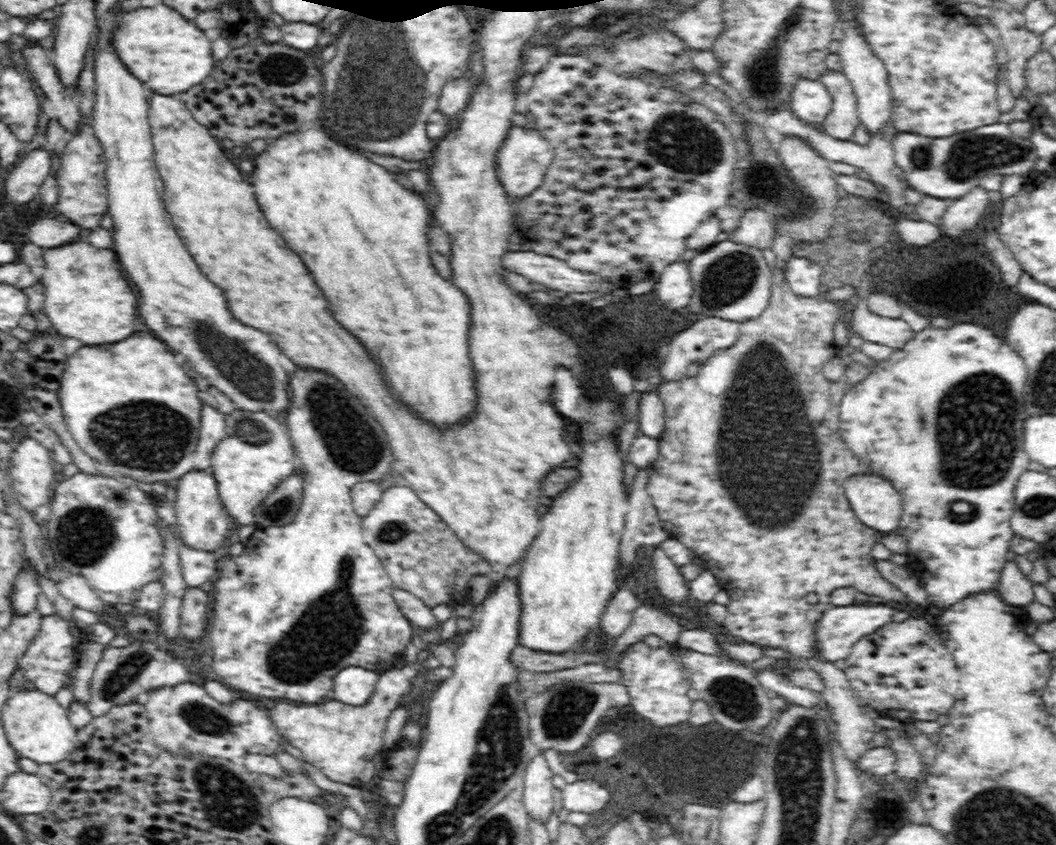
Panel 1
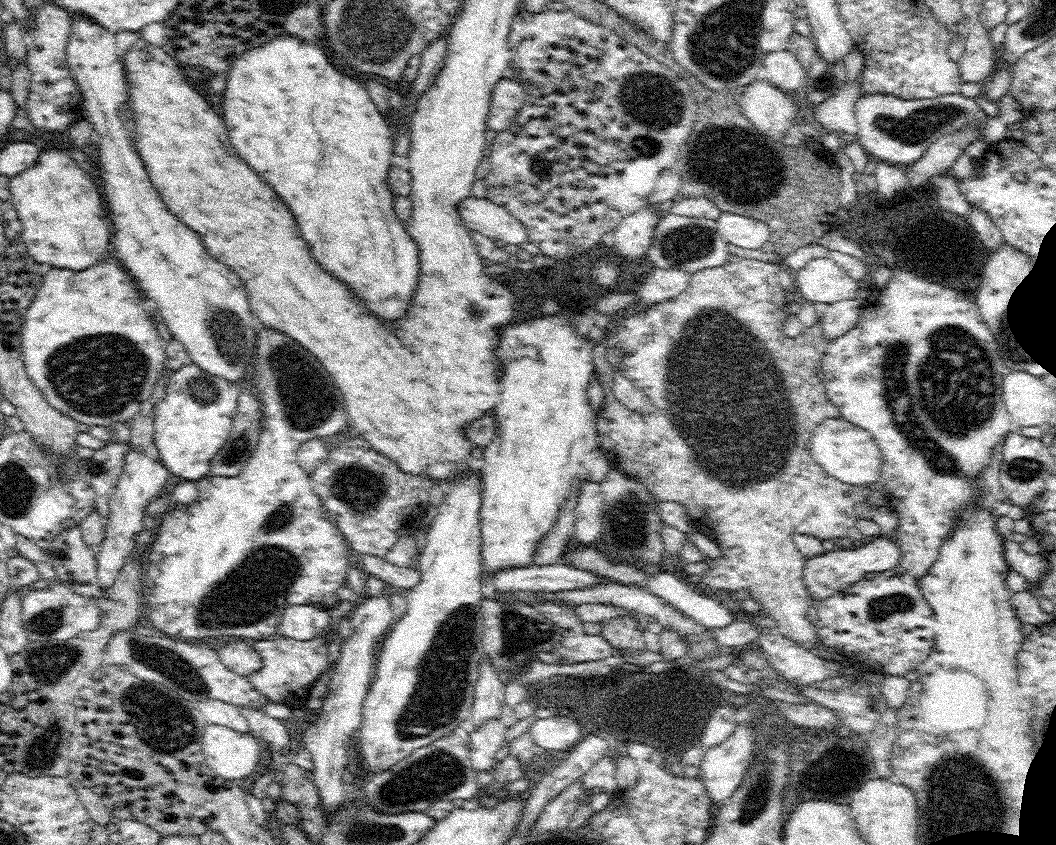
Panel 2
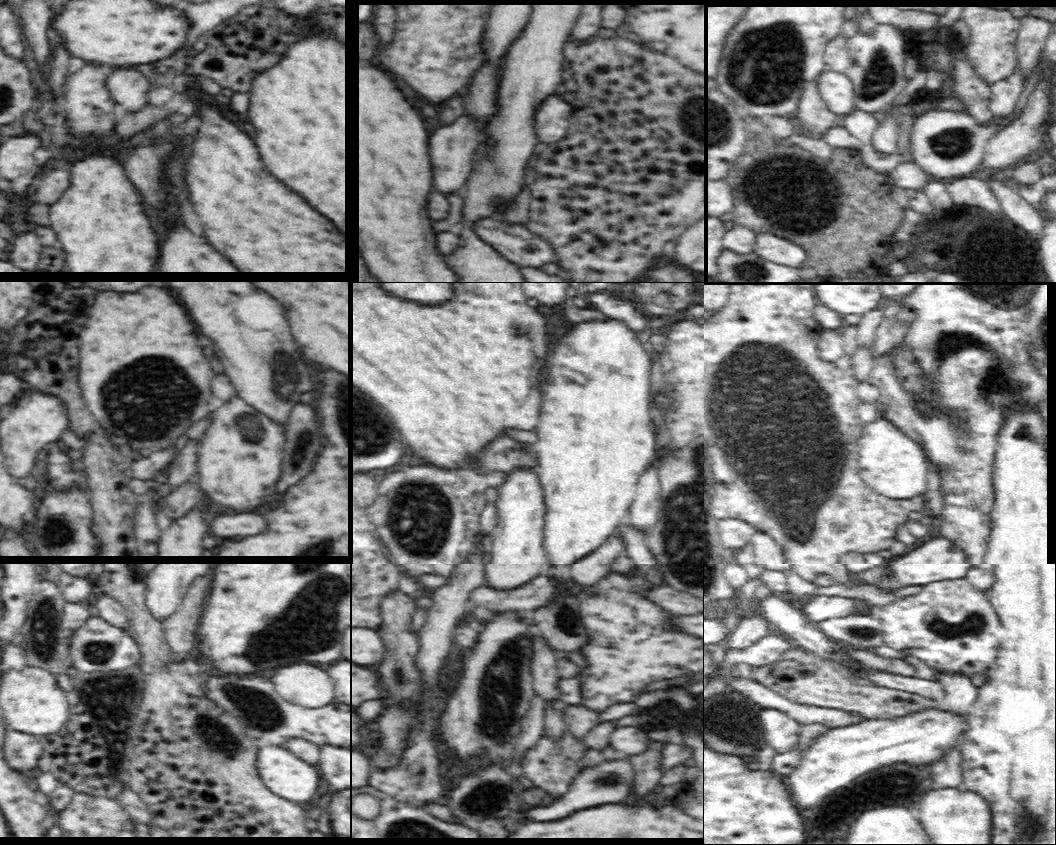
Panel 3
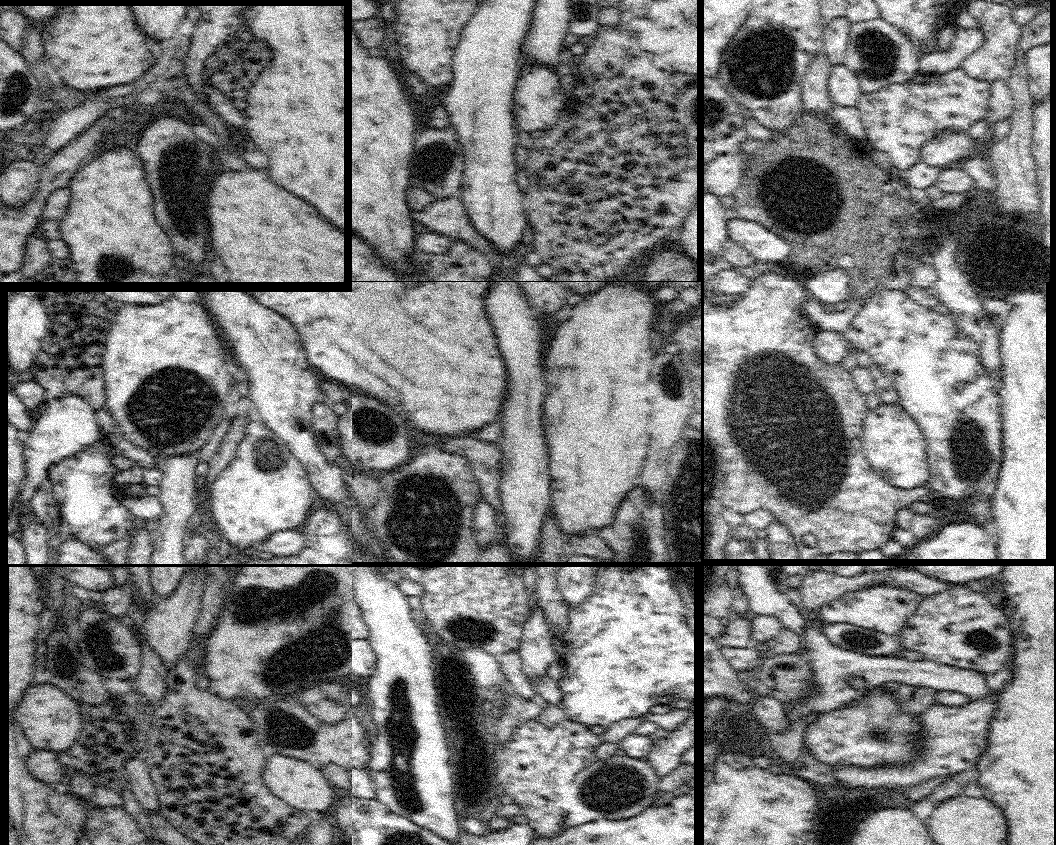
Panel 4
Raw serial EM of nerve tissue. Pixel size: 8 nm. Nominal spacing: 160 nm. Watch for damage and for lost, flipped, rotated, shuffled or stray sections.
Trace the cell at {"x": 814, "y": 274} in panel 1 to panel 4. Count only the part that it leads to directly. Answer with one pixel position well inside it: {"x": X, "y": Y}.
{"x": 767, "y": 247}

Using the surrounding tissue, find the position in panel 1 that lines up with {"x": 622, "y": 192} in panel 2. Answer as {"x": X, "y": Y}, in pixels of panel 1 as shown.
{"x": 676, "y": 232}

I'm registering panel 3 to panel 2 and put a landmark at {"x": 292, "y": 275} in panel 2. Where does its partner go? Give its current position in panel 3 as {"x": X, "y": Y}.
{"x": 328, "y": 297}

